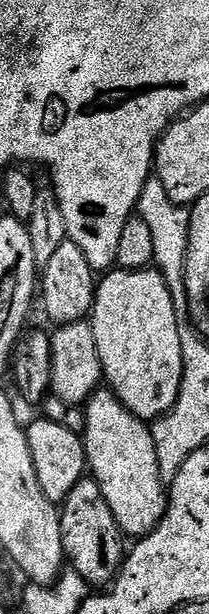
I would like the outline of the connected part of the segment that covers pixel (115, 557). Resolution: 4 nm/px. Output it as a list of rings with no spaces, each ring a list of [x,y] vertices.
[[[94,478],[79,480],[77,486],[69,490],[67,499],[61,505],[59,517],[63,555],[70,571],[76,572],[95,590],[114,585],[125,559],[125,540],[117,526],[117,518],[113,518],[113,510],[109,510],[109,502],[105,502],[105,494],[101,494],[101,486]]]

